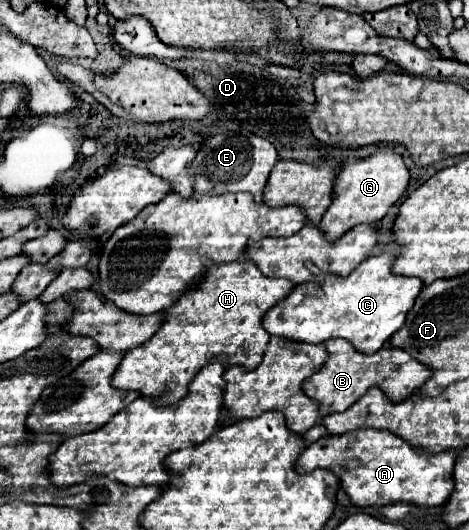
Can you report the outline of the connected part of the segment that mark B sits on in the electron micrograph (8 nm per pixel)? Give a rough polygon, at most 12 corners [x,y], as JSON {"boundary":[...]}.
{"boundary":[[344,338],[304,382],[322,416],[344,412],[372,386],[414,394],[432,368],[402,348],[362,354]]}

